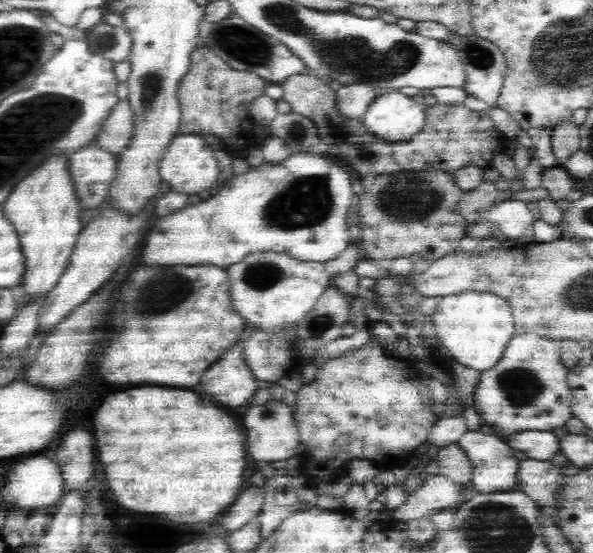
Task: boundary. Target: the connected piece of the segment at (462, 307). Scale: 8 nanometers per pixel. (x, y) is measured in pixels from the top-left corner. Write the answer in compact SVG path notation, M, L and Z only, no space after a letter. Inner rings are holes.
M474 289L443 296L431 318L438 339L449 354L458 363L476 370L492 368L504 356L504 348L516 334L515 320L508 302L488 291Z

